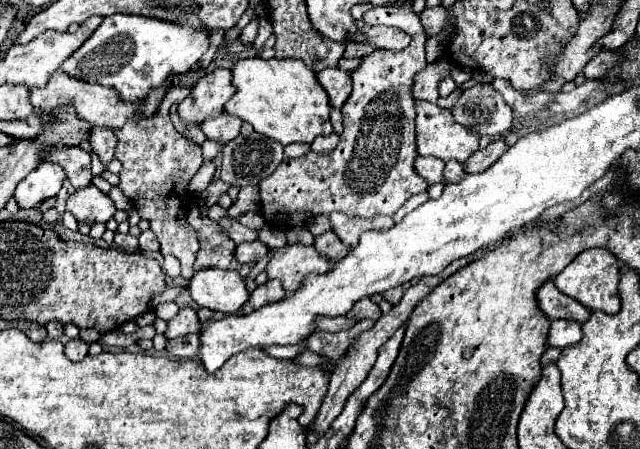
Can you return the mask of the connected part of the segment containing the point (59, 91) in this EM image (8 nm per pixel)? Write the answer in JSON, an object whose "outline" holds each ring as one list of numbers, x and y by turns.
{"outline":[[61,70,53,72,53,76,49,78,45,88,33,88,29,92,31,96,31,104,41,110,41,112,59,112,65,106,73,106,77,118,87,120,91,126,105,126,105,128,121,128,129,118,137,118,137,112,141,112,143,116,149,116,151,110,155,110,159,106,159,100,163,96,165,88,155,90,151,96,147,96,147,100,143,100,143,104,135,104,135,108,131,108,131,104,123,104,115,92,111,92,111,88,103,88,99,84,87,84,87,82,79,82,75,78,67,78]]}

